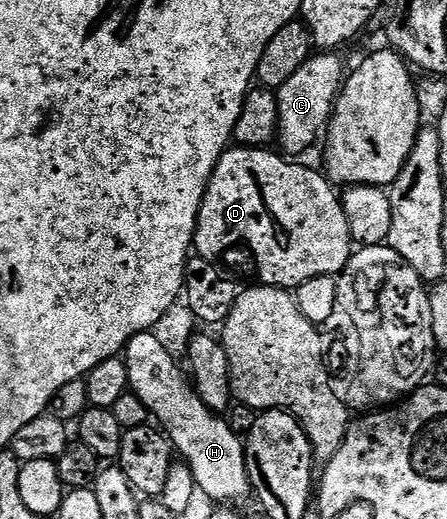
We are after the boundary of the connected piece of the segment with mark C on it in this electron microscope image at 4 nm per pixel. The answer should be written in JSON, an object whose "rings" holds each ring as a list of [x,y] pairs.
{"rings":[[[313,53],[309,60],[283,85],[276,88],[279,101],[279,125],[277,126],[276,142],[281,143],[280,150],[286,156],[296,157],[307,148],[318,142],[317,134],[326,130],[328,121],[333,115],[333,107],[337,103],[337,96],[347,78],[346,72],[341,72],[341,59],[337,53]]]}

